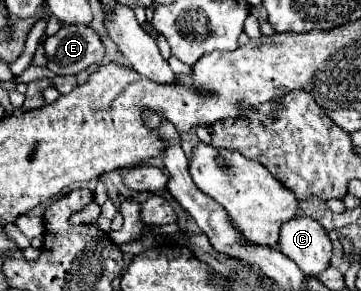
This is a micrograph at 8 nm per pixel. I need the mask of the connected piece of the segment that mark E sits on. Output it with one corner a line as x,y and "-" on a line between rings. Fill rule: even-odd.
61,27
57,35
47,37
47,67
55,75
77,75
103,59
105,47
91,27

